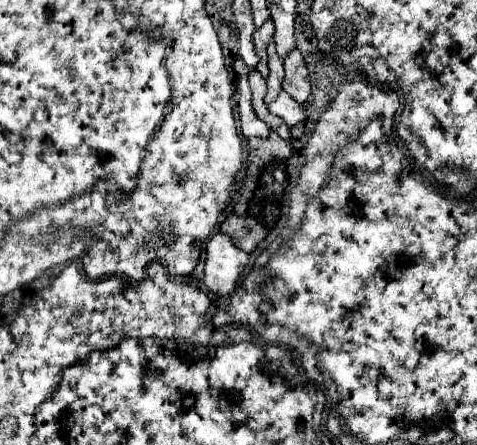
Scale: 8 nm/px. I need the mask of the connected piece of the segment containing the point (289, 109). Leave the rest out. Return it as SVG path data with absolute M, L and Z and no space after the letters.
M284 91L276 97L276 101L268 109L270 109L270 113L278 115L280 119L284 119L284 123L288 127L294 127L294 125L298 125L298 123L304 121L304 109L302 109L302 105L296 103L292 97L288 97L288 93L284 93Z

